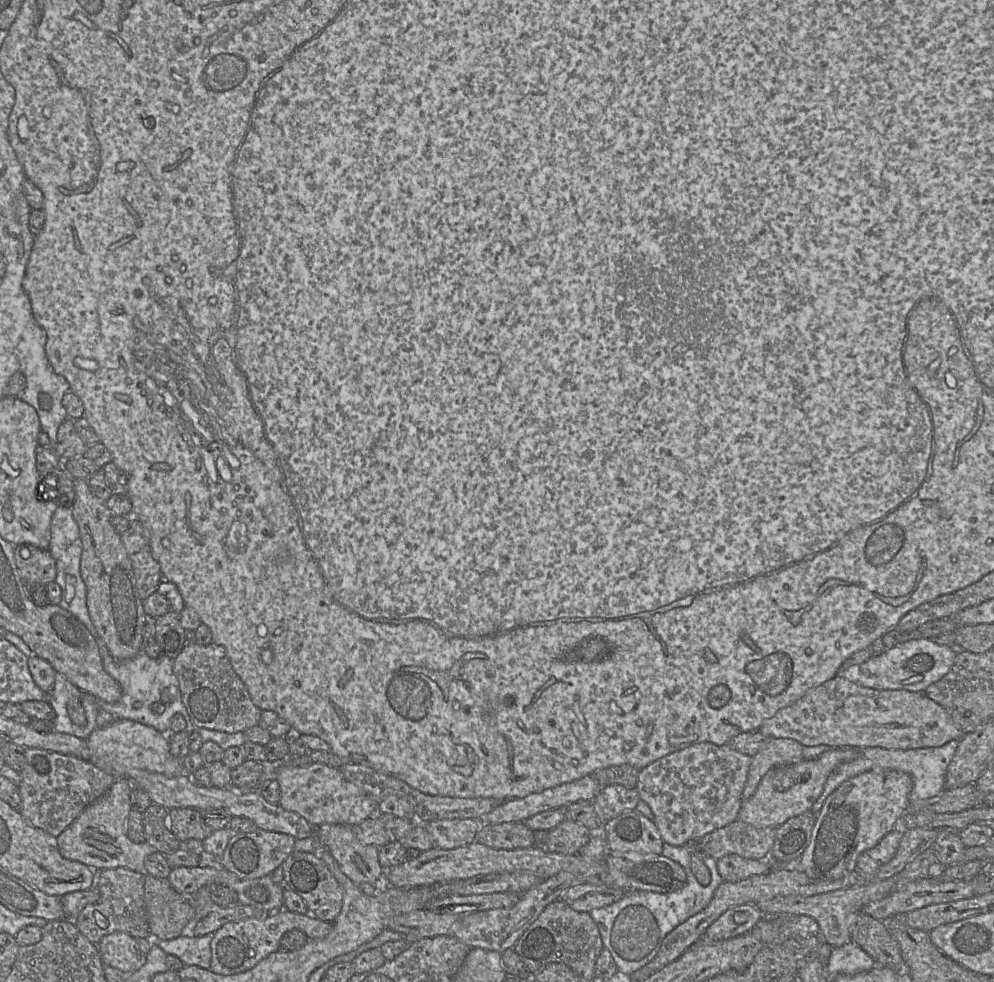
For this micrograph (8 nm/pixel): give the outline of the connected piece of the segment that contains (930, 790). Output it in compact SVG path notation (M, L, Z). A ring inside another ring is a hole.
M958 740L932 748L919 748L912 750L893 750L880 747L855 748L858 750L856 758L840 764L828 777L820 797L828 797L837 787L852 776L868 771L897 770L908 774L912 779L912 790L909 795L909 807L916 802L924 801L940 795L945 790L945 775L952 760Z

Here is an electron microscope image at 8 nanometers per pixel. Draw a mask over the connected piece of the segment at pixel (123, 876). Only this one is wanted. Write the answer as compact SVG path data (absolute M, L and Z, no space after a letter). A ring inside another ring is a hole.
M124 867L102 869L95 872L94 886L100 892L100 900L96 904L87 905L75 920L78 930L93 944L98 945L101 939L113 932L125 932L134 938L148 938L149 924L144 899L144 883L148 874L138 873Z

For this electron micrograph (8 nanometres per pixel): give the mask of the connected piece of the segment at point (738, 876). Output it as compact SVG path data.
M726 855L717 860L717 869L724 881L738 882L750 876L766 874L774 868L773 861L747 859L738 855Z

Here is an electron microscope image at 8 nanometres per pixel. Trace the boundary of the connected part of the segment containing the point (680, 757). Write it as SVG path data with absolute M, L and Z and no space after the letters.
M701 742L667 754L639 770L638 790L640 799L648 804L663 842L685 846L689 840L699 840L704 835L735 821L742 804L751 757L729 747Z

